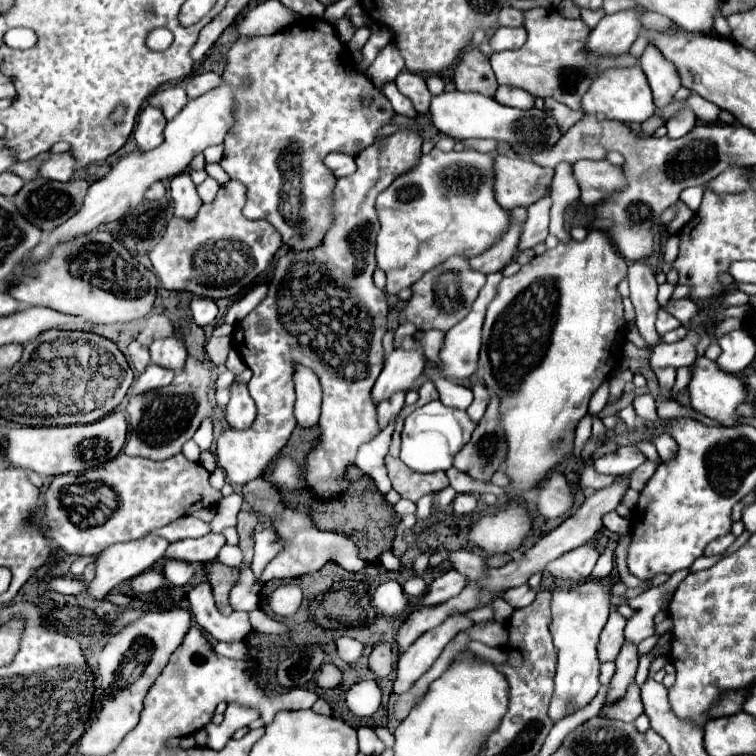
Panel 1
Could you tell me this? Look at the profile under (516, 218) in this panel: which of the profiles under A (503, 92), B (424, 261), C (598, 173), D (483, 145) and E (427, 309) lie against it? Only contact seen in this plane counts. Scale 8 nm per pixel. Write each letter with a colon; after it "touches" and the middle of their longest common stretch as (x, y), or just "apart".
A: apart
B: touches (495, 240)
C: apart
D: apart
E: touches (475, 269)

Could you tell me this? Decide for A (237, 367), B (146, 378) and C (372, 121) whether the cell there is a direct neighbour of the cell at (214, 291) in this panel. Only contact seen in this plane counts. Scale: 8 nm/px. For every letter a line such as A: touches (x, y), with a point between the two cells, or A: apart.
A: apart
B: apart
C: touches (255, 219)

